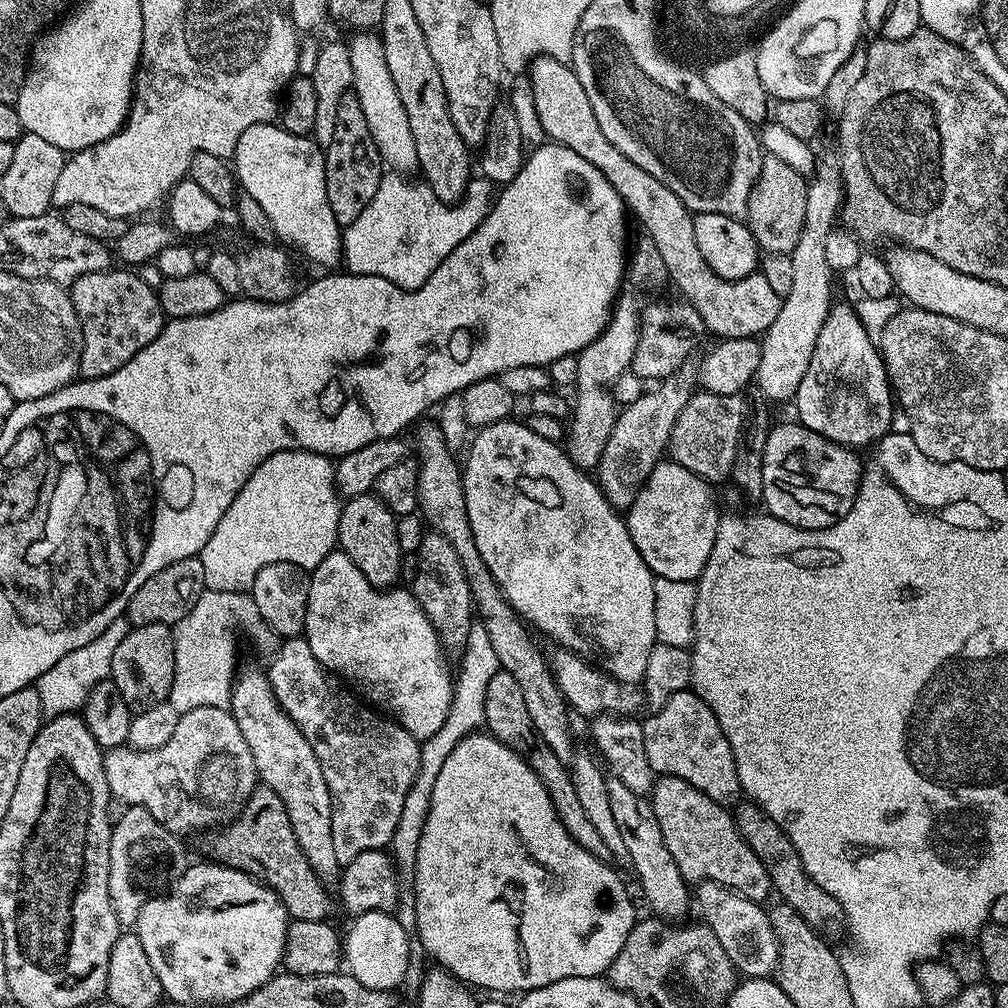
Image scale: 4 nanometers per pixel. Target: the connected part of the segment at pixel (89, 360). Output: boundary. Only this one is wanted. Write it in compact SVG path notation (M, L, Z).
M109 270L82 274L82 278L78 278L70 285L72 305L78 314L78 322L82 326L79 375L86 380L97 380L103 376L109 376L114 370L130 362L130 358L134 358L138 350L150 346L150 342L158 338L158 334L164 329L166 323L157 289L147 285L135 271L120 271L124 272Z

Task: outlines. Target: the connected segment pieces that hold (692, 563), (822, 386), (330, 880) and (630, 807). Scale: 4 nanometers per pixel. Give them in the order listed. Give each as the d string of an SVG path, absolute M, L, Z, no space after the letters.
M670 458L661 459L654 466L638 498L626 512L630 538L634 538L634 546L638 546L638 554L642 554L653 576L699 581L706 558L715 553L714 540L722 513L720 508L716 509L712 488L709 481Z
M833 303L828 311L822 330L818 330L814 358L810 358L810 366L806 366L802 382L798 382L795 404L795 419L799 423L843 448L867 449L893 427L894 393L884 368L884 357L877 341L867 336L851 303Z
M248 668L245 672L243 669L237 675L232 686L230 711L234 722L238 722L238 730L242 730L242 738L246 738L246 746L250 746L259 783L282 798L282 806L286 806L286 815L290 817L290 830L294 830L294 838L298 838L298 846L302 854L306 854L314 874L318 874L326 886L339 885L342 866L338 858L334 858L330 786L326 786L322 766L318 766L310 742L306 742L302 730L298 730L286 710L282 710L267 675L261 669L260 672L256 668Z
M615 778L608 780L610 794L610 810L626 845L627 863L632 863L636 876L640 879L640 892L644 900L653 908L659 919L669 922L680 922L685 919L690 908L690 885L682 878L678 866L670 850L666 850L666 842L662 839L662 830L658 827L658 818L654 818L652 801L648 796L639 796L630 790L630 786L622 786Z

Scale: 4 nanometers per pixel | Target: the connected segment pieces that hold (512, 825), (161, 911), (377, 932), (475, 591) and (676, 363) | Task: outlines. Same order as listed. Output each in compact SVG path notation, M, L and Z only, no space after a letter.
M473 734L462 738L462 742L458 742L458 746L454 746L454 750L450 750L450 758L446 758L446 762L442 765L442 770L438 773L438 778L434 782L434 794L430 798L430 810L426 814L426 826L422 826L422 838L418 838L418 858L416 859L416 873L412 876L410 887L416 891L416 900L414 899L414 907L416 909L416 926L414 929L415 939L422 942L425 953L429 957L432 956L439 967L445 968L447 972L457 976L465 984L473 989L489 988L489 993L504 994L500 992L516 992L515 994L523 994L541 988L542 986L550 986L550 982L558 982L562 978L578 978L579 976L599 976L603 977L611 968L614 958L618 958L618 950L622 950L622 946L626 942L626 938L630 934L632 925L638 919L638 913L632 909L632 900L628 897L628 888L620 881L620 876L611 868L611 863L599 860L594 854L587 852L582 846L578 846L578 842L574 842L574 838L570 838L570 834L566 832L566 826L562 826L562 822L558 818L558 814L554 810L554 802L550 802L550 794L546 790L546 786L542 786L542 782L534 770L530 770L530 766L524 759L514 750L510 750L510 746L506 746L501 740L496 740L490 734Z
M207 862L208 864L189 863L185 872L176 879L175 884L167 889L166 894L157 894L142 906L142 914L134 921L134 931L146 950L146 958L150 958L150 966L154 966L154 974L158 974L158 982L162 986L164 996L172 999L176 1004L224 1004L231 1006L236 1000L241 1000L258 990L266 981L277 975L284 958L286 946L286 934L290 917L286 906L278 898L278 894L272 888L266 887L252 876L247 876L242 870L228 868L224 864Z
M367 912L355 917L351 923L348 933L344 932L342 936L342 960L347 971L354 978L358 978L358 982L362 982L362 986L366 986L370 990L396 990L396 987L410 975L408 966L409 929L403 928L395 915L386 912Z
M417 423L414 428L414 433L416 432L414 456L416 452L417 458L415 457L415 459L418 461L416 469L416 499L418 501L419 515L431 531L442 534L442 538L446 538L446 542L450 542L450 546L454 546L454 554L458 554L458 562L462 562L462 570L466 574L466 582L470 586L475 615L478 617L479 623L486 626L486 632L490 634L490 643L494 645L494 651L498 654L498 662L501 669L506 674L513 676L518 682L520 689L522 689L522 695L526 702L526 711L530 713L530 722L534 722L534 730L538 730L538 734L546 742L546 746L550 746L550 750L554 750L554 754L558 754L560 760L565 762L571 761L574 755L574 747L572 748L572 728L568 725L568 716L570 717L568 702L560 692L560 687L556 684L556 678L552 674L546 656L540 653L539 648L528 637L529 629L521 620L520 615L509 606L508 600L500 589L500 583L492 577L486 562L482 562L482 554L478 554L478 546L474 542L474 534L470 530L470 518L466 514L462 472L459 468L458 460L456 464L455 458L452 457L455 456L453 449L446 446L446 438L442 438L442 430L439 423L424 423Z
M683 298L675 299L668 300L665 304L643 305L640 337L630 371L645 382L659 382L667 376L676 375L677 370L691 357L688 355L695 350L696 343L706 336L702 318L698 318L698 310L694 310L694 306Z

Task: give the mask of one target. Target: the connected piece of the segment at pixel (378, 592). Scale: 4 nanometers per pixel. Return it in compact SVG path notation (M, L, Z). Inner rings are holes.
M334 550L322 558L318 567L311 569L302 635L322 667L337 677L345 676L353 680L383 715L402 725L415 740L428 740L438 734L442 722L446 722L452 702L454 672L448 669L448 660L444 657L446 649L430 618L421 610L420 603L407 587L393 586L387 590L375 588L366 574L362 574L362 570L350 562L345 552Z

